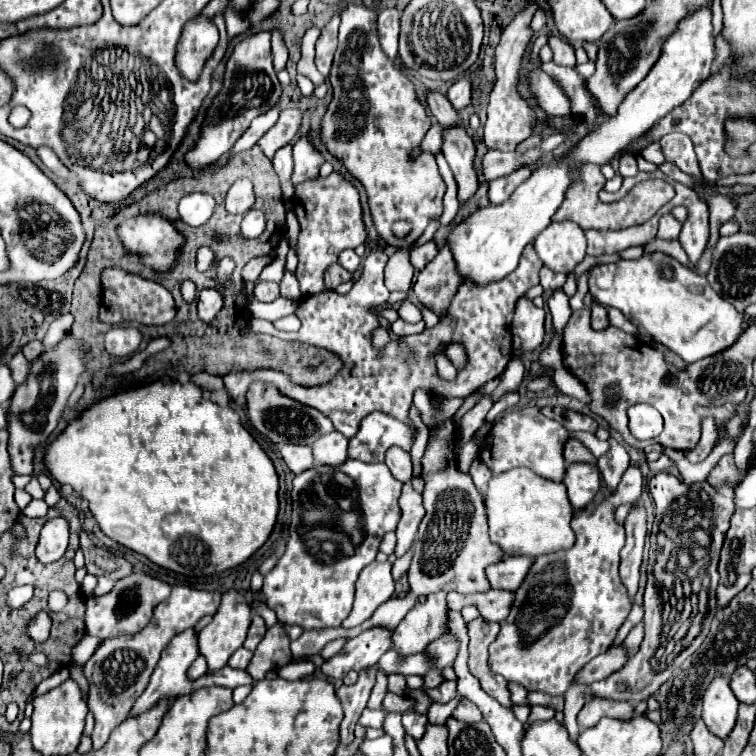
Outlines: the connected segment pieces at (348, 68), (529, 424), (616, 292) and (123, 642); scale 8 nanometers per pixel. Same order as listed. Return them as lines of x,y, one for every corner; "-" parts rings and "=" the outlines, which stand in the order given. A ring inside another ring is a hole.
350,2
348,30
340,30
338,42
330,74
334,98
322,120
322,142
366,188
370,212
380,236
388,244
400,246
400,252
386,264
386,288
390,292
408,292
414,276
414,268
408,260
410,246
424,234
430,220
436,220
444,210
442,198
446,184
438,172
436,158
432,154
420,154
416,160
410,160
410,150
426,136
430,118
416,96
414,84
404,74
396,72
392,60
382,52
378,40
378,12
374,8
-
398,220
412,224
410,234
404,238
392,232
392,224
=
536,406
508,410
500,420
496,420
488,432
488,436
480,444
480,460
492,470
492,474
502,474
506,470
524,466
536,472
542,478
552,478
554,482
562,482
566,474
566,460
564,460
564,444
568,442
570,432
540,414
=
644,252
638,260
618,260
614,264
600,264
588,272
588,286
592,298
596,298
604,306
614,306
630,316
630,320
650,338
664,344
672,352
676,352
684,362
696,362
700,358
712,356
728,348
742,330
742,314
732,308
728,300
716,294
706,276
696,274
692,268
682,266
678,260
662,254
662,252
=
174,586
172,594
160,602
154,608
152,620
148,626
144,626
136,634
120,634
116,638
106,638
98,644
96,652
90,656
90,660
84,666
84,676
88,680
88,708
94,714
94,732
92,732
92,742
94,748
102,748
110,732
126,720
134,700
140,696
140,692
146,688
150,674
160,660
162,650
170,644
170,640
180,634
182,630
194,628
194,624
206,616
214,614
216,608
220,606
221,592
194,590
188,586

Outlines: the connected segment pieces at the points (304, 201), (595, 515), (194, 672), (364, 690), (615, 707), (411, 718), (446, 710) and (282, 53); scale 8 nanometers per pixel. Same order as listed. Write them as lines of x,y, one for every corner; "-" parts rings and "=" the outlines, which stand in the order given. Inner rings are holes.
332,172
322,178
308,178
296,184
294,194
294,212
300,224
298,234
298,268
296,278
300,282
302,296
312,296
316,292
324,292
324,270
336,262
338,254
346,248
358,248
366,242
368,234
362,222
362,206
358,188
352,184
346,172
=
630,465
622,475
616,494
600,504
592,504
590,512
574,512
572,530
576,534
576,544
568,550
552,552
534,560
532,572
526,576
524,584
516,590
514,606
500,622
500,634
490,646
490,668
492,672
504,676
508,682
516,682
526,690
540,690
552,696
560,696
572,684
574,674
588,664
600,652
606,652
624,624
632,598
618,576
620,550
624,548
624,528
616,524
614,510
624,503
637,501
643,489
643,476
638,467
=
198,656
196,660
194,660
194,664
190,666
190,670
188,670
188,674
192,676
192,678
200,678
202,674
206,674
208,672
208,664
206,664
206,658
204,656
=
376,666
368,668
368,672
360,672
360,678
356,684
340,686
336,690
338,698
342,700
342,708
344,708
344,720
340,724
340,742
350,744
354,740
354,726
362,710
366,708
374,682
376,682
=
592,698
578,712
578,724
584,730
584,728
594,726
602,716
610,716
610,718
618,718
618,720
632,718
634,708
628,702
616,702
616,700
608,700
608,698
=
407,711
402,715
402,724
406,733
416,741
418,741
418,738
421,738
425,733
426,723
427,719
417,712
=
458,694
458,696
452,699
452,702
448,702
448,704
434,704
432,710
428,712
428,722
430,722
430,724
444,724
444,720
452,714
452,710
456,708
462,698
463,697
=
274,30
274,42
272,42
272,57
274,69
279,72
286,67
288,61
288,48
284,42
284,36
280,30

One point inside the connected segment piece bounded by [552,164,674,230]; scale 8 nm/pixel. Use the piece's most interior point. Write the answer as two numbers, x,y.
581,204

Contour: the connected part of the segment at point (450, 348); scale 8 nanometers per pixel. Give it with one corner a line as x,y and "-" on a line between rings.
450,342
444,346
446,350
446,356
450,358
450,362
454,364
456,370
462,370
466,364
468,364
468,356
466,356
466,350
460,342

